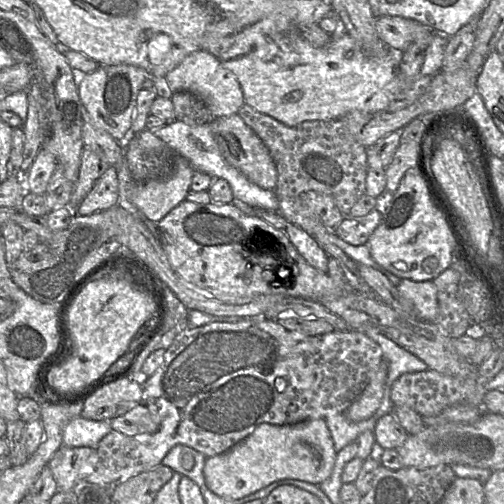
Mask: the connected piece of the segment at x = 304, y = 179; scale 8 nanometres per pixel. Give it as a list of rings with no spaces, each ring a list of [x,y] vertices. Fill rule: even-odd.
[[[244,104],[238,115],[267,146],[277,173],[275,194],[278,199],[296,198],[307,191],[333,197],[337,208],[348,216],[357,200],[366,192],[367,148],[360,144],[341,120],[306,121],[287,126]]]

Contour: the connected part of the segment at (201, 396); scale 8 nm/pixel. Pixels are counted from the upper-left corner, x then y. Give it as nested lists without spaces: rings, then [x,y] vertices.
[[[264,315],[253,316],[256,319],[241,320],[235,323],[212,322],[197,328],[186,328],[181,332],[166,350],[163,364],[150,376],[142,386],[142,404],[150,411],[159,429],[154,433],[129,436],[112,430],[99,442],[94,453],[84,462],[80,469],[81,484],[116,485],[140,473],[154,469],[162,463],[163,458],[177,444],[189,446],[204,456],[212,457],[228,451],[248,437],[262,423],[273,425],[291,425],[311,419],[323,418],[344,412],[350,404],[362,393],[371,378],[376,373],[383,353],[381,347],[365,334],[350,331],[332,331],[318,336],[308,336],[296,331],[290,331],[277,323],[276,320],[265,319]]]

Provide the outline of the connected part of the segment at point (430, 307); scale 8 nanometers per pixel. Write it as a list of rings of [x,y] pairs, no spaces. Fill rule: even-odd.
[[[401,279],[397,290],[403,297],[412,301],[421,320],[435,322],[438,315],[438,299],[434,280],[416,282]]]

